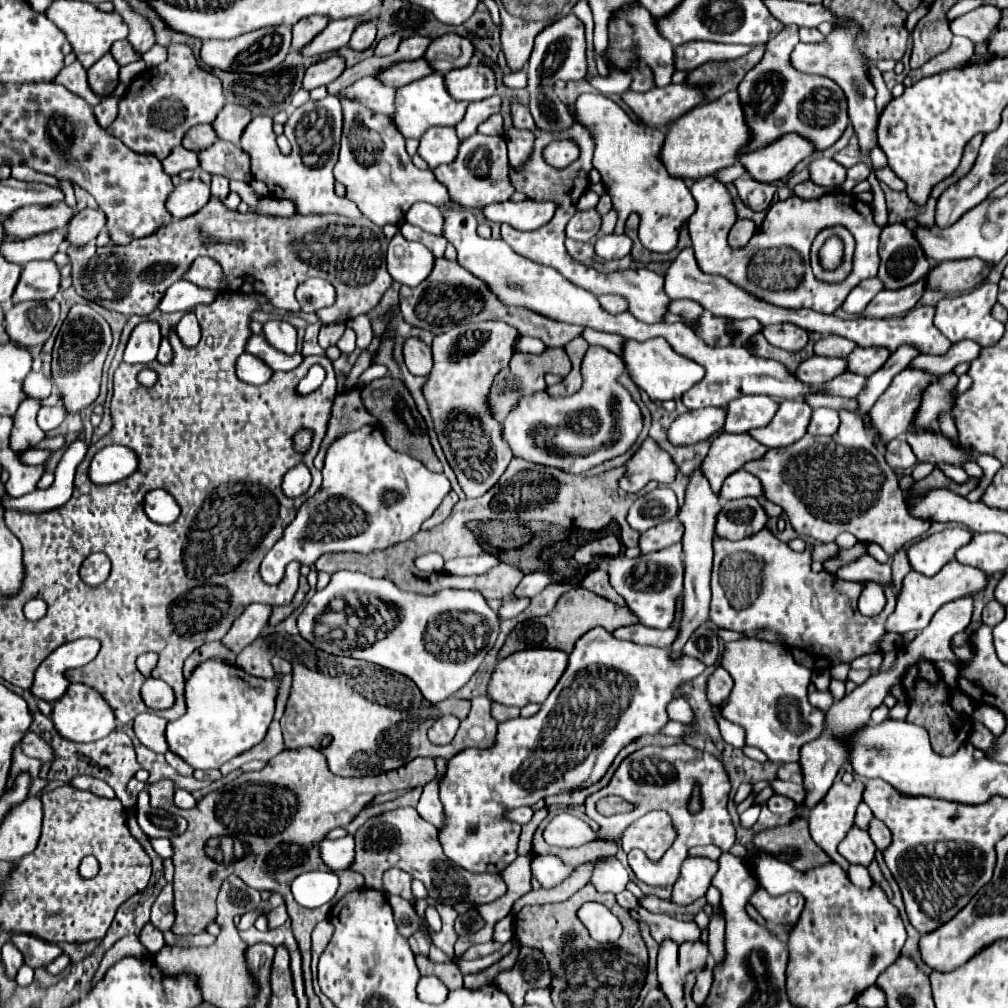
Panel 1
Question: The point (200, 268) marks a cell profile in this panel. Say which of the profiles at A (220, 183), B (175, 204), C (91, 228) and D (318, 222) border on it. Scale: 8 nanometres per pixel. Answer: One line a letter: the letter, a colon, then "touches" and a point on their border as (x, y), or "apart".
A: apart
B: apart
C: apart
D: touches (211, 258)

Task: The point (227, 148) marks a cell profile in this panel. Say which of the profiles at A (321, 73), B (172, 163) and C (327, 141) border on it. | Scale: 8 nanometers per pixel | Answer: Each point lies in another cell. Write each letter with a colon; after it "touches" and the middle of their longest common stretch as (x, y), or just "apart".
A: apart
B: touches (198, 161)
C: touches (249, 160)

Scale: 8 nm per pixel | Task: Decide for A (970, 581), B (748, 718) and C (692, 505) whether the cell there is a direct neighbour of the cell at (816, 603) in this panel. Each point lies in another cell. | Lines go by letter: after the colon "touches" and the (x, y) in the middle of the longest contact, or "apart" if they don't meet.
A: touches (891, 613)
B: touches (785, 648)
C: touches (710, 576)

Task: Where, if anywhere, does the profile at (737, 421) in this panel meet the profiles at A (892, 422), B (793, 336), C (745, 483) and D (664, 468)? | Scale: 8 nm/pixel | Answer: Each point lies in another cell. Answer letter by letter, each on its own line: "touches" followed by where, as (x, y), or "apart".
A: apart
B: apart
C: apart
D: apart

